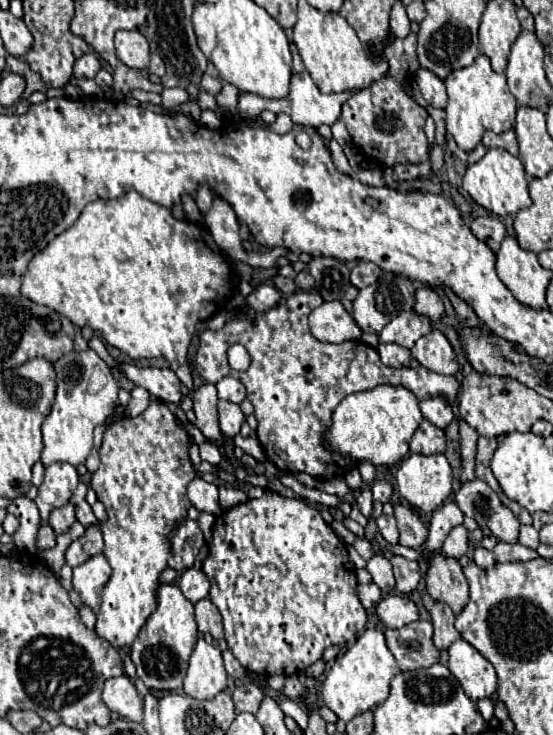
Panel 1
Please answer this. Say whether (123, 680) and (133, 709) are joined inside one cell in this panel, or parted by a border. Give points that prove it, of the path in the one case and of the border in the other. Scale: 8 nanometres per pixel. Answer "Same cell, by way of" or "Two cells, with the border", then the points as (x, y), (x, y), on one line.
Same cell, by way of (120, 699)

